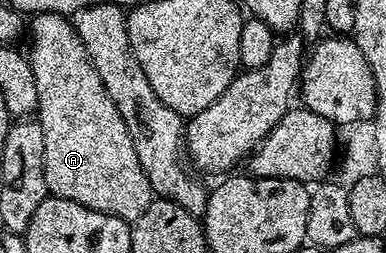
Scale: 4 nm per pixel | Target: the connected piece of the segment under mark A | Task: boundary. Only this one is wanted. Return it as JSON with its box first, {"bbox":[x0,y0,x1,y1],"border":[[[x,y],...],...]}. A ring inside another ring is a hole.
{"bbox":[42,79,154,222],"border":[[[102,79],[96,80],[96,91],[92,91],[92,127],[42,127],[42,136],[46,138],[46,187],[49,194],[62,199],[70,199],[82,207],[90,207],[94,211],[102,211],[114,215],[126,222],[133,222],[150,207],[154,194],[146,179],[146,171],[142,171],[142,163],[138,163],[138,155],[134,151],[134,143],[130,139],[130,131],[126,131],[126,123],[122,123],[122,115],[118,115],[118,107],[114,107],[114,99],[106,95],[106,87],[102,87]]]}

